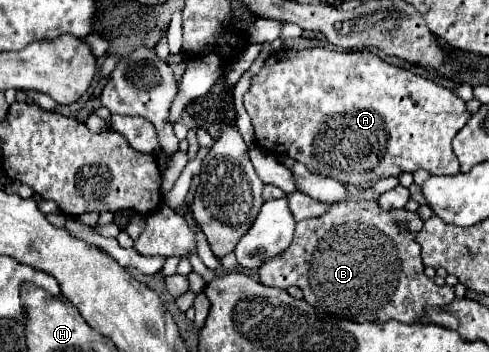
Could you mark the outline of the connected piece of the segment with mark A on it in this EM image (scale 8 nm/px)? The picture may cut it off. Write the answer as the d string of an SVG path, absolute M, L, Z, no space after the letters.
M325 47L303 49L303 51L281 49L273 55L269 55L267 61L263 63L261 71L251 79L251 87L243 95L243 103L245 103L245 109L251 117L251 123L255 127L255 139L263 149L287 155L287 157L303 163L311 173L319 173L319 175L325 175L325 177L331 177L331 179L339 181L341 185L355 185L359 189L369 189L375 181L399 175L403 171L413 173L417 169L425 169L431 175L457 175L459 173L459 161L457 161L457 157L451 149L451 141L457 135L457 131L471 117L471 113L465 107L465 101L459 99L451 89L445 89L443 85L427 81L421 75L415 75L415 73L403 69L403 67L389 65L379 55L375 55L371 51L331 51L331 49L325 49Z

